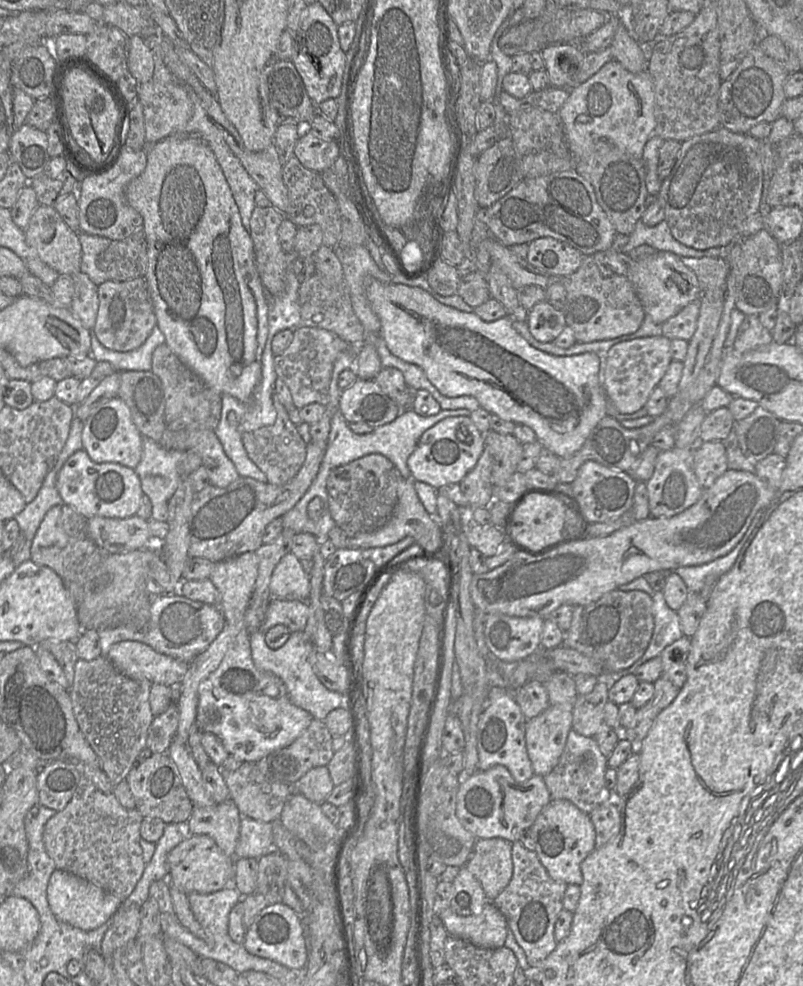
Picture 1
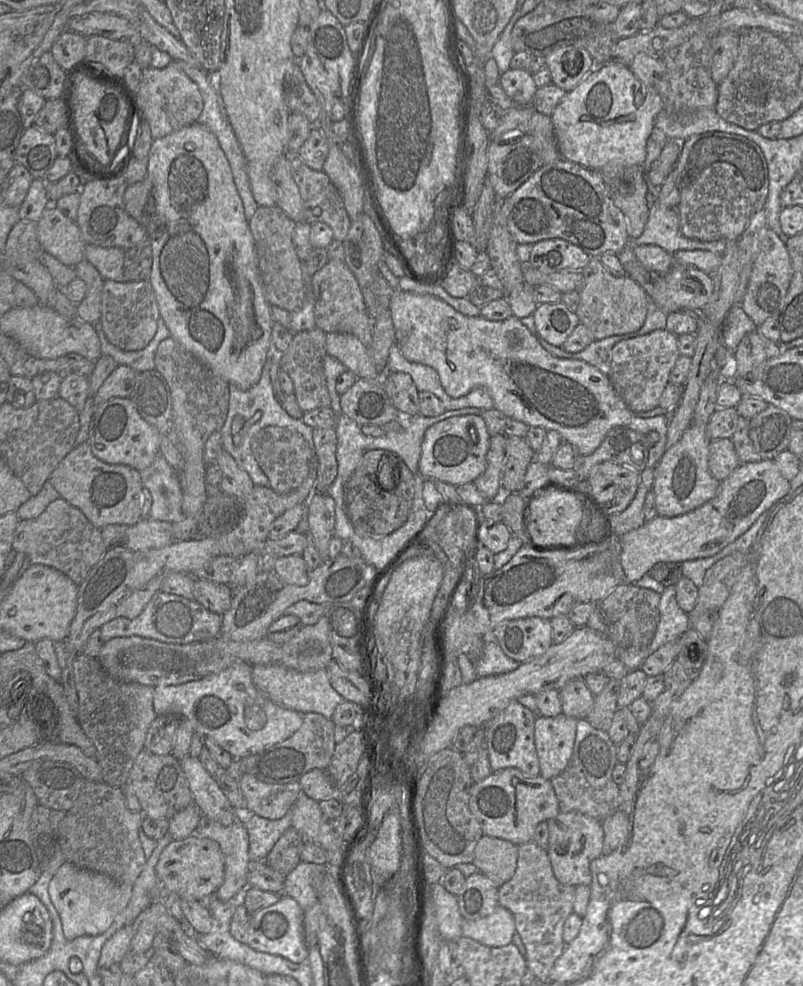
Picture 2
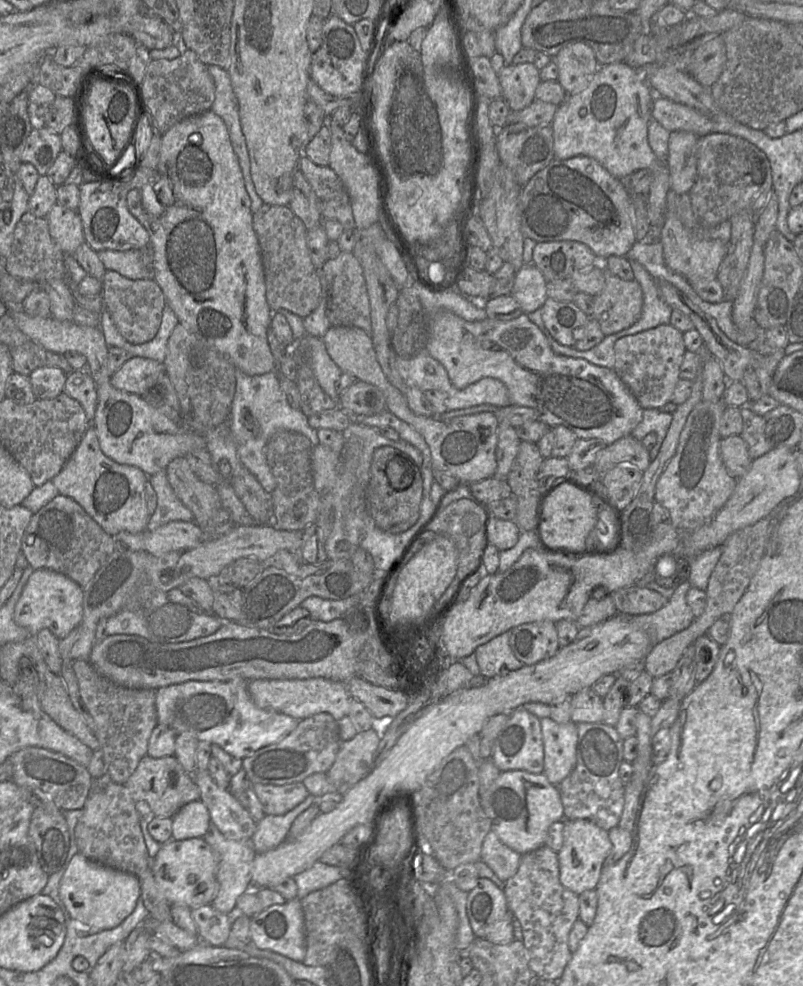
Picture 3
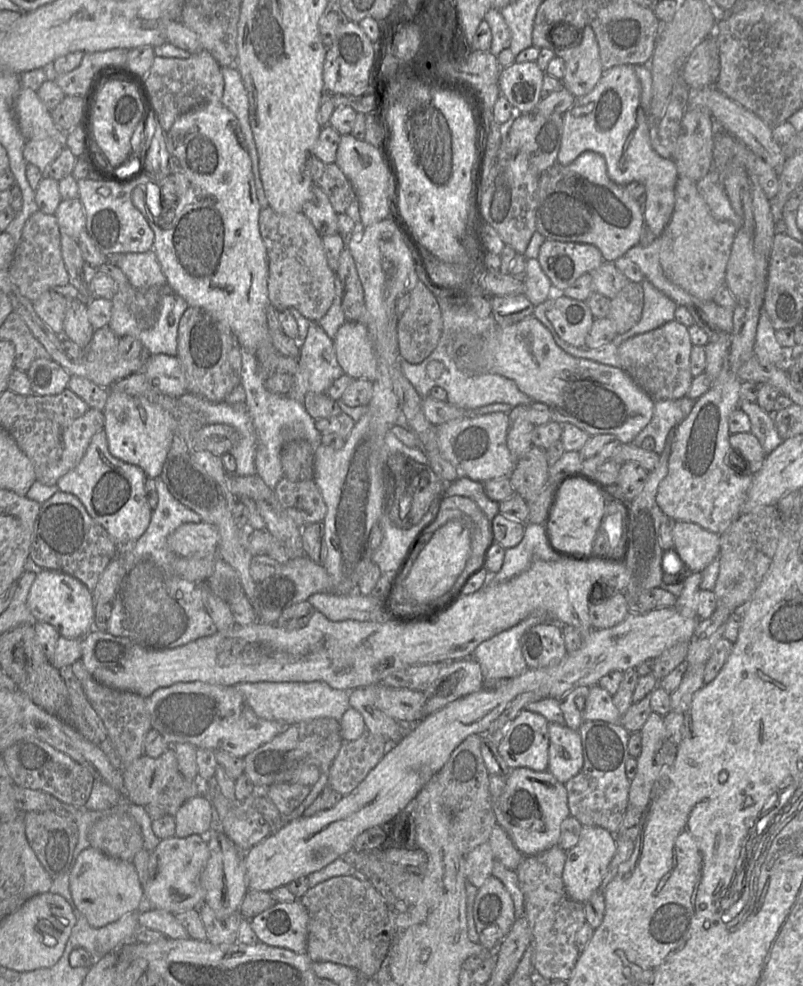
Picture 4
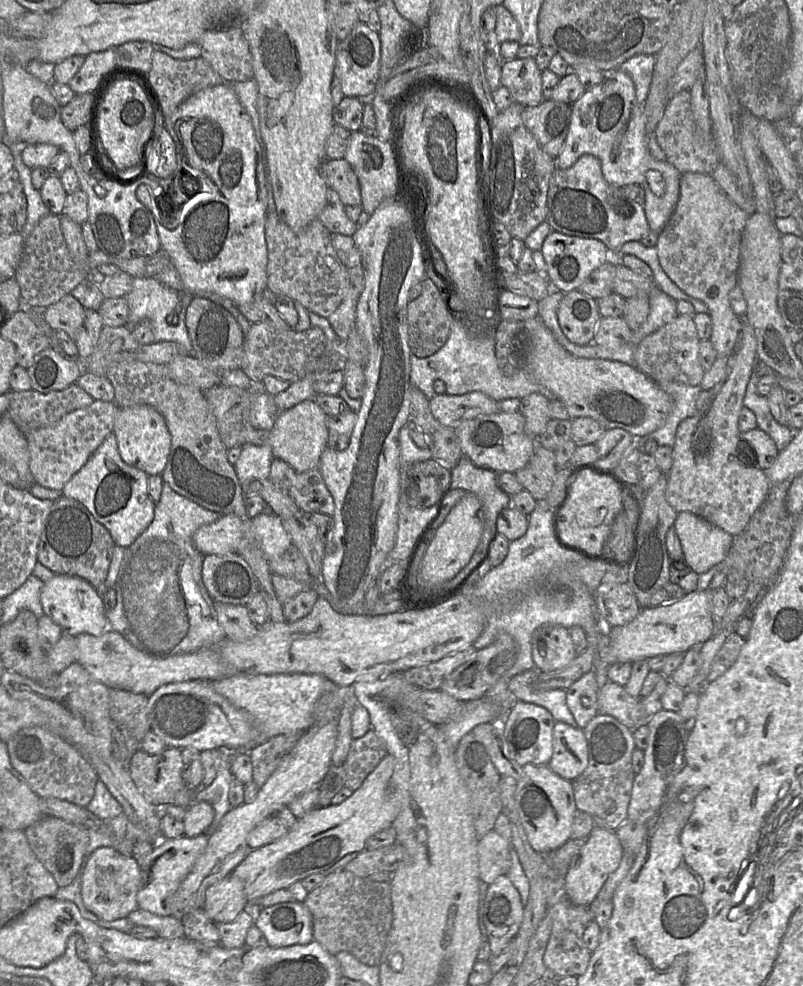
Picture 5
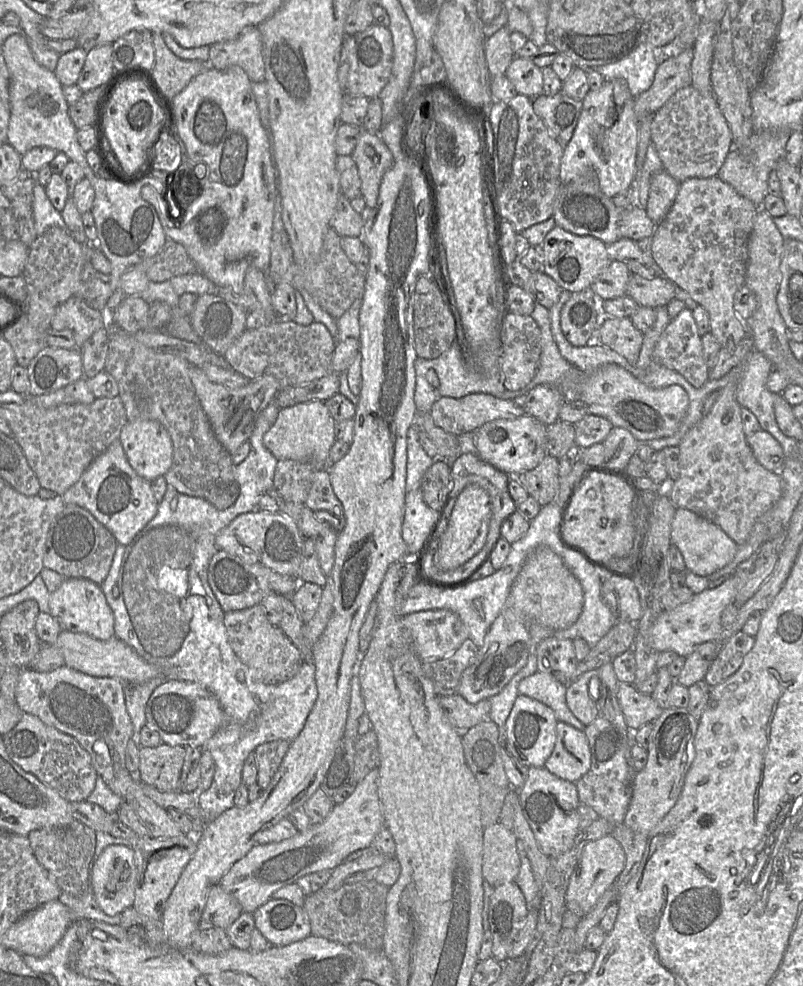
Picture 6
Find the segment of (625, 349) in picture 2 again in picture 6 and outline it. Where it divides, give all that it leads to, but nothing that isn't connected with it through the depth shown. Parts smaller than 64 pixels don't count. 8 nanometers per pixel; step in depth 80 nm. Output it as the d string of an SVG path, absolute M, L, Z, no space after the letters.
M685 307L668 323L654 347L653 359L664 367L680 373L695 388L701 388L709 380L710 368L703 357L702 337L698 333L691 309Z

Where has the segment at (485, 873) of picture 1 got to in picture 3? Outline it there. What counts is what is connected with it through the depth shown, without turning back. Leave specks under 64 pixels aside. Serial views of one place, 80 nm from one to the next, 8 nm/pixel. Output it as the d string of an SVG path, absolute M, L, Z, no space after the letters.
M492 830L487 833L480 860L488 865L500 880L507 881L517 872L521 857L521 854L504 844Z

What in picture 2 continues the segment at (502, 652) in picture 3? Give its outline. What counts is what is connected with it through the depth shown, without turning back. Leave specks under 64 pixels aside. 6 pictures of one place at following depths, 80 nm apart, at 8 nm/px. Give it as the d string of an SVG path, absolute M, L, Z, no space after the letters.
M494 640L486 641L482 653L476 661L476 672L478 677L495 676L514 671L520 663L508 657Z

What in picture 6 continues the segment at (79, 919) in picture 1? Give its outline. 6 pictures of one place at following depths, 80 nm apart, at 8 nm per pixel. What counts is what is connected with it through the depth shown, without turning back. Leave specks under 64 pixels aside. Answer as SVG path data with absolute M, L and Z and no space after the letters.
M124 845L107 846L94 862L91 887L98 907L108 916L121 914L132 907L138 883L138 870L133 849Z

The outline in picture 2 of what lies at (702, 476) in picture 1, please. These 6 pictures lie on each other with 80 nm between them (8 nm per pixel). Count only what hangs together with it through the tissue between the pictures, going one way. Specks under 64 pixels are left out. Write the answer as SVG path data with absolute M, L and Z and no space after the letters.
M730 438L711 441L709 445L708 468L715 479L719 482L725 480L740 464Z

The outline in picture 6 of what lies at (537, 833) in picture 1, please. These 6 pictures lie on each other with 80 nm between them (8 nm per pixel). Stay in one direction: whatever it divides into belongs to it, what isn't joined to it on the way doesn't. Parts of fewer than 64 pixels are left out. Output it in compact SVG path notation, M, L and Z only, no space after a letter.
M612 833L590 841L584 847L578 866L570 877L566 891L566 906L571 912L582 918L611 887L625 867L625 853Z

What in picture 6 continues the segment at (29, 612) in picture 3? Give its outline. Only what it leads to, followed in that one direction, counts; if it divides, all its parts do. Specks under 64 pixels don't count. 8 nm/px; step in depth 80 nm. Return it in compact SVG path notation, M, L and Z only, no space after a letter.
M65 578L49 596L49 613L59 622L62 630L83 633L98 640L115 636L114 616L99 585L85 579Z

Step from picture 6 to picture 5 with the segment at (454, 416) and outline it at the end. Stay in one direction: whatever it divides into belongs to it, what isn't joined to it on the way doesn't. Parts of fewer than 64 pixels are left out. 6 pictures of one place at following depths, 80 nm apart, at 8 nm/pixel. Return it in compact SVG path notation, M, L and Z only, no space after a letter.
M481 392L460 396L435 395L429 400L433 417L443 426L455 429L460 423L499 413L498 402Z

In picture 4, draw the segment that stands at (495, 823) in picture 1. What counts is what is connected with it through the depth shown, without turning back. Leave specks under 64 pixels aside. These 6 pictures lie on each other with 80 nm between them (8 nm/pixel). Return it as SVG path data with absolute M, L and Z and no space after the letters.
M516 768L506 779L501 797L494 800L497 824L508 834L516 849L524 856L539 854L558 844L561 823L570 816L565 785L549 771L537 772L528 768Z

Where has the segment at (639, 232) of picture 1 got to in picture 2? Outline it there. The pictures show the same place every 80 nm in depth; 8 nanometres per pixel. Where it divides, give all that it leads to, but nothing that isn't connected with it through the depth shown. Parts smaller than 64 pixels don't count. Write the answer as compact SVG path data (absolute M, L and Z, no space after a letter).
M656 201L650 207L649 218L643 233L631 239L631 247L637 245L657 245L669 254L683 250L706 250L722 254L726 240L700 241L682 235L676 208L665 208Z

